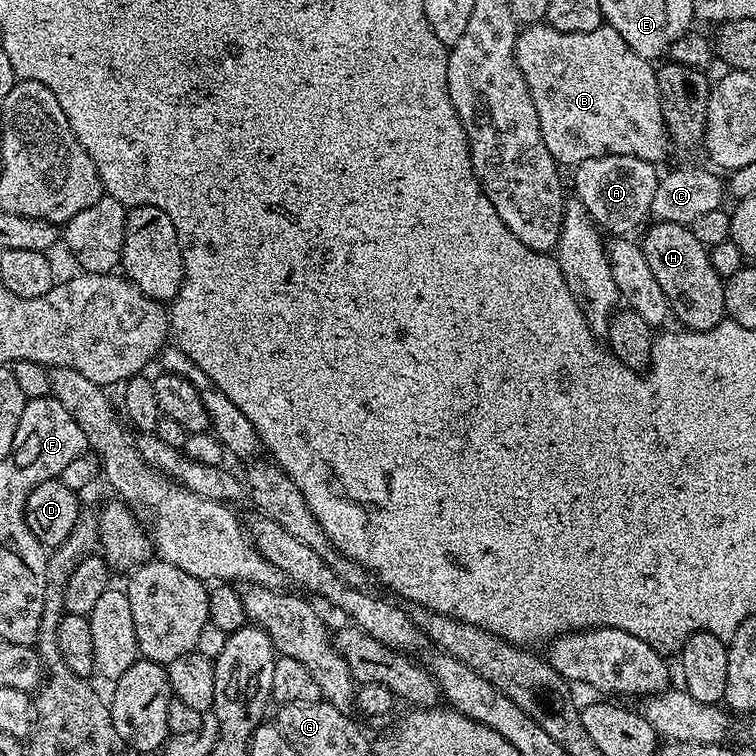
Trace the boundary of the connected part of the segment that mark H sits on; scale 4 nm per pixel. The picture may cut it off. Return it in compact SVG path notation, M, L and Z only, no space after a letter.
M655 221L649 226L640 245L658 286L662 287L662 292L667 296L673 317L676 316L689 331L705 332L706 329L716 328L726 316L724 280L712 266L709 249L695 237L689 225Z

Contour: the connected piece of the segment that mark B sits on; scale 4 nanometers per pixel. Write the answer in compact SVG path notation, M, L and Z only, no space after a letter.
M546 22L529 24L519 29L516 61L518 70L522 70L522 78L526 78L526 86L532 91L542 142L557 165L575 166L584 159L607 154L633 155L655 165L670 152L668 129L664 127L656 85L656 68L631 52L614 29L601 26L582 34L570 34L554 30Z

